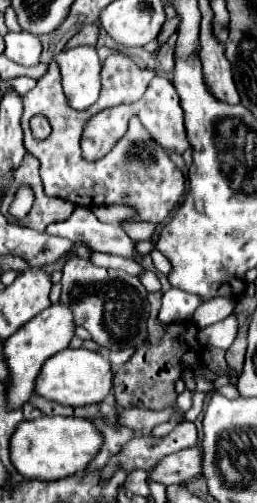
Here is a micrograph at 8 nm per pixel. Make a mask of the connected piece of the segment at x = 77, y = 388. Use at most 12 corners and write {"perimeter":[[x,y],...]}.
{"perimeter":[[79,348],[47,358],[35,394],[63,404],[99,404],[111,364]]}

